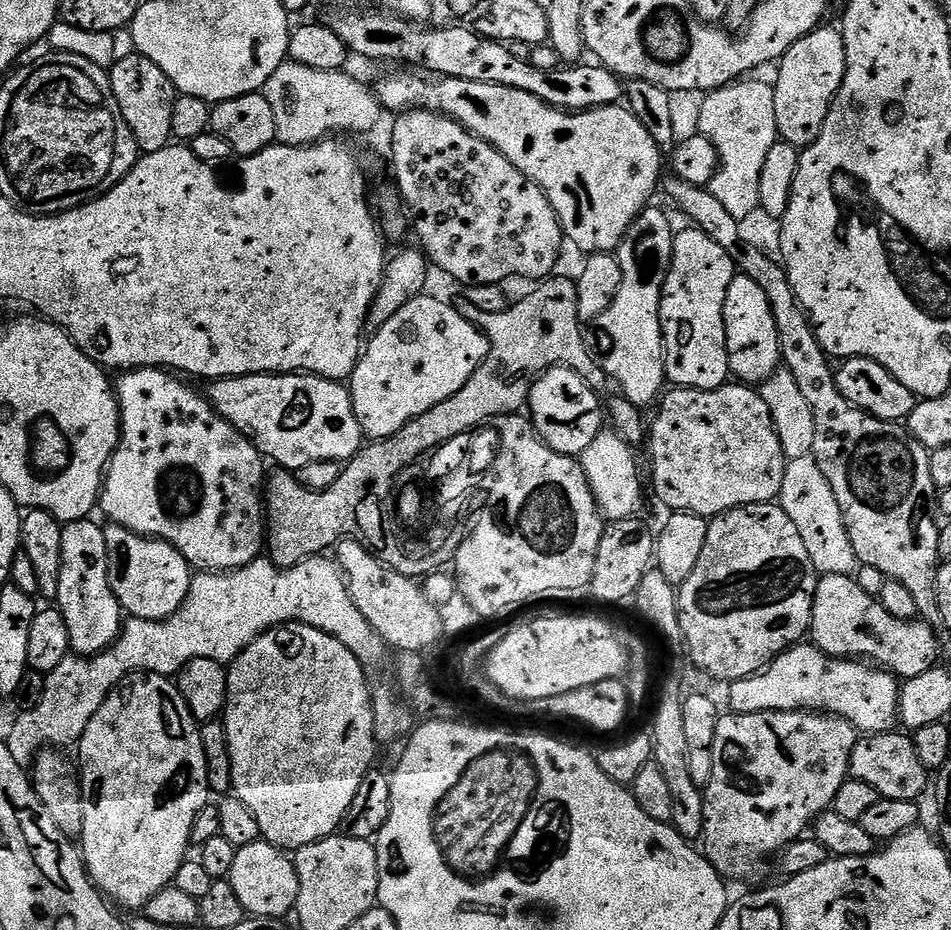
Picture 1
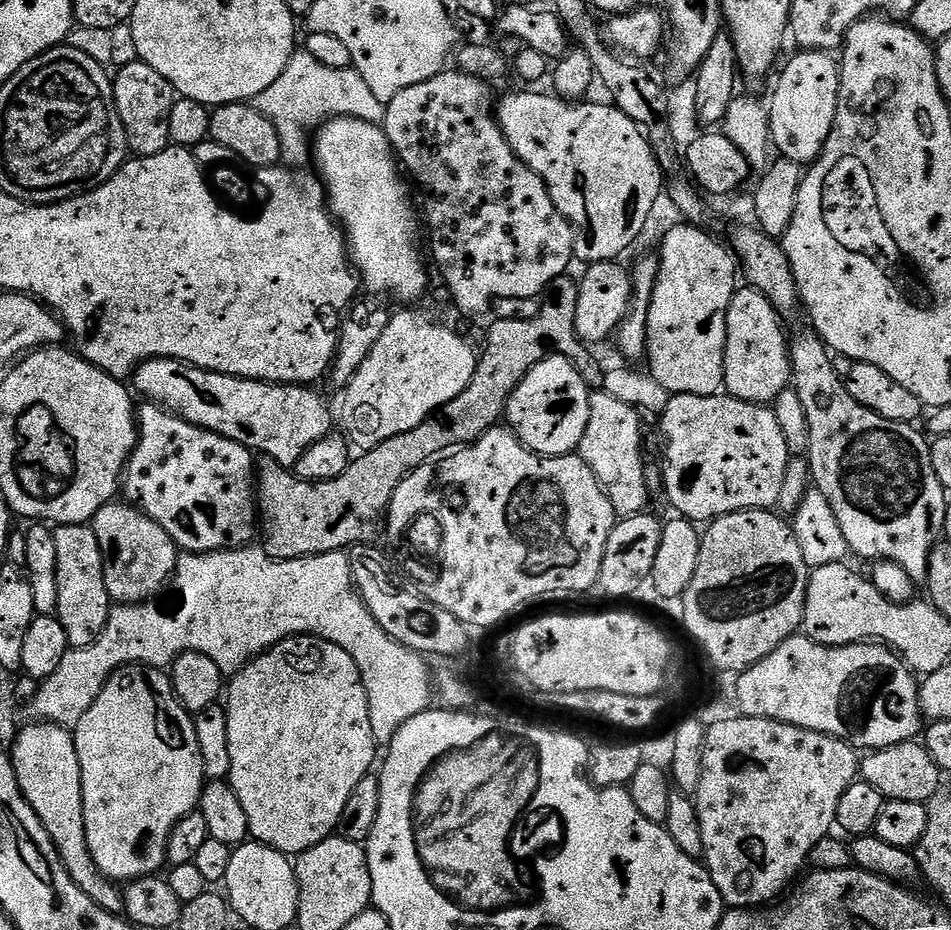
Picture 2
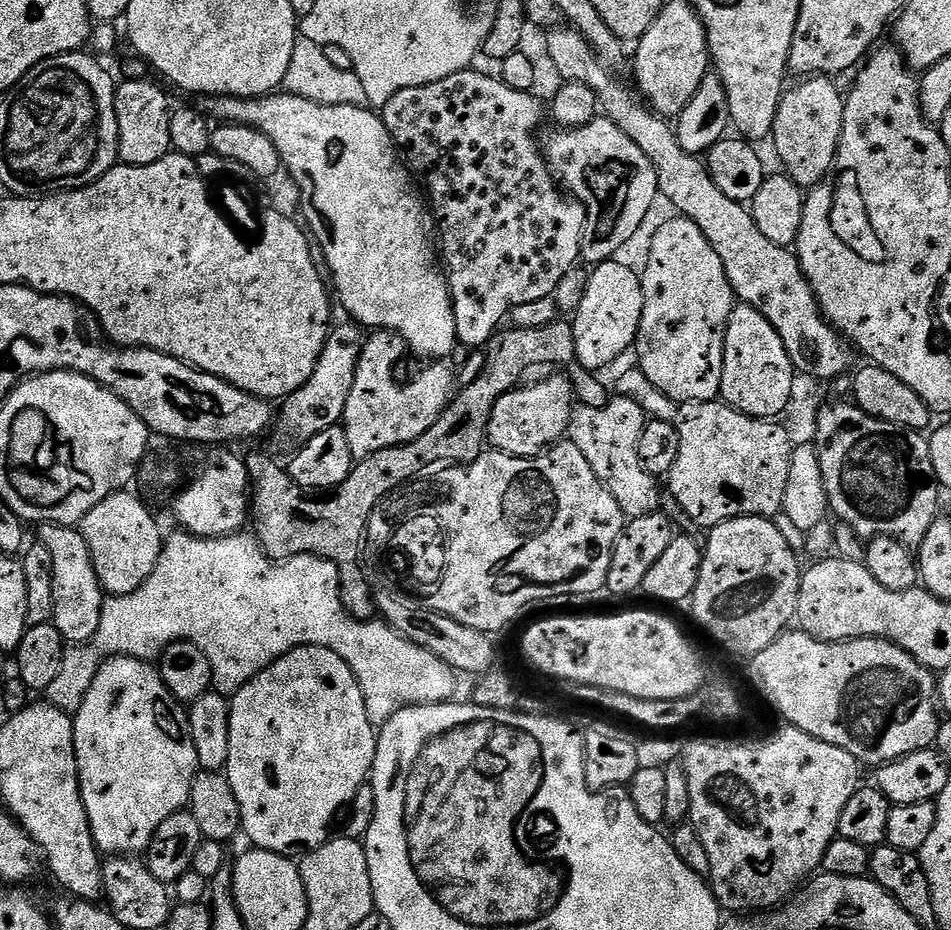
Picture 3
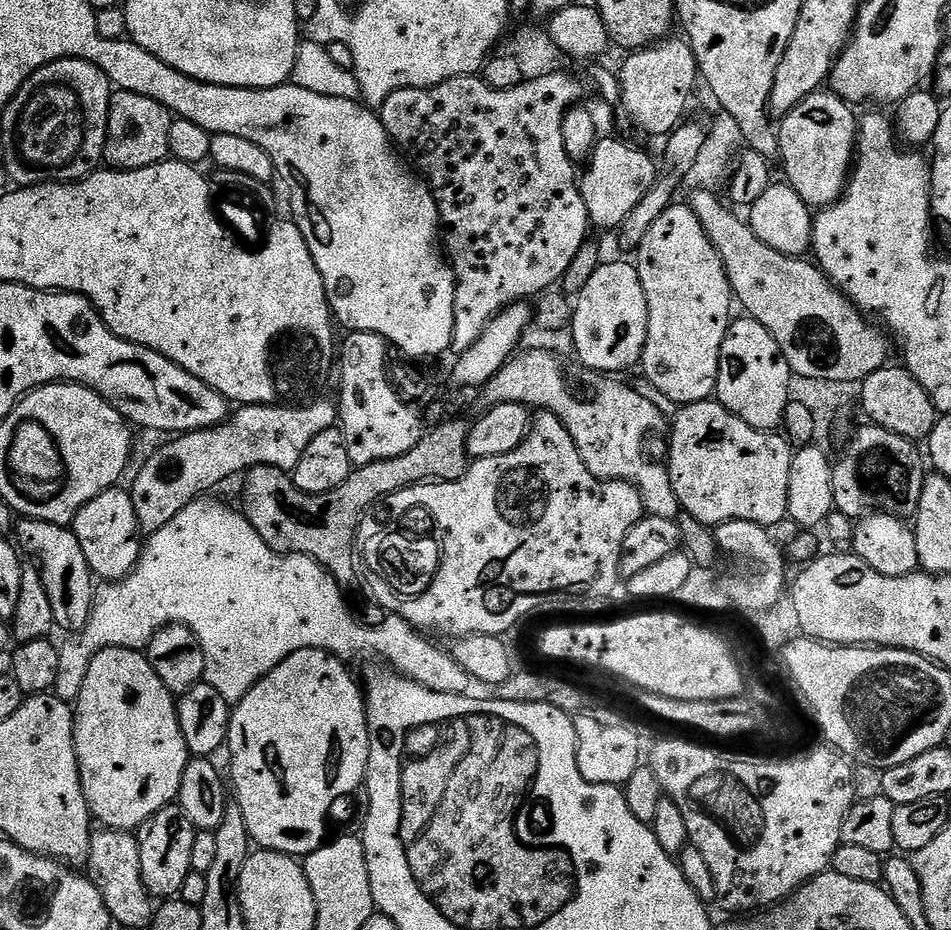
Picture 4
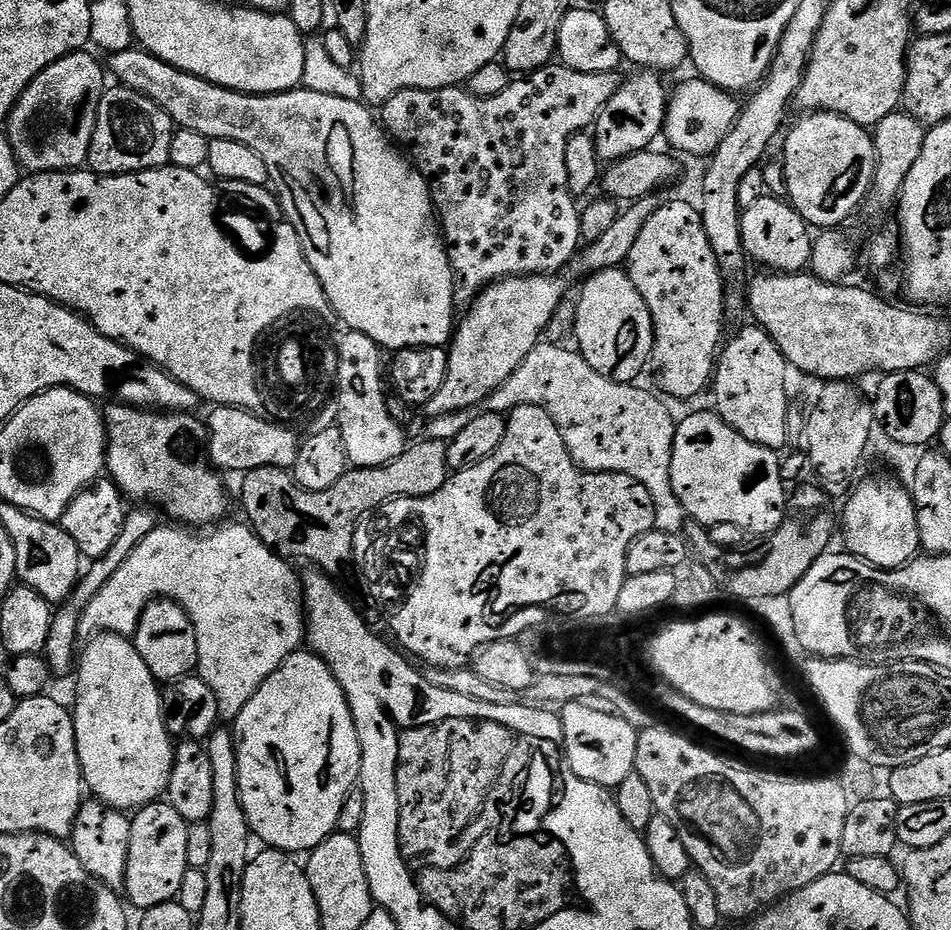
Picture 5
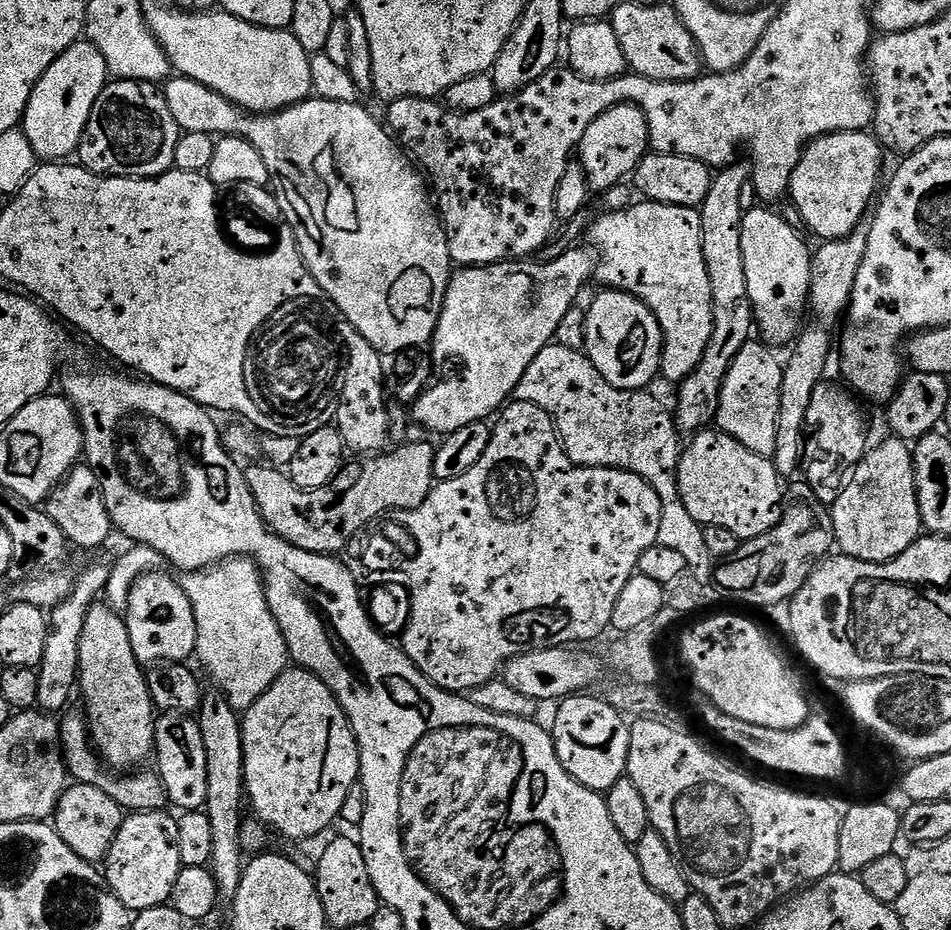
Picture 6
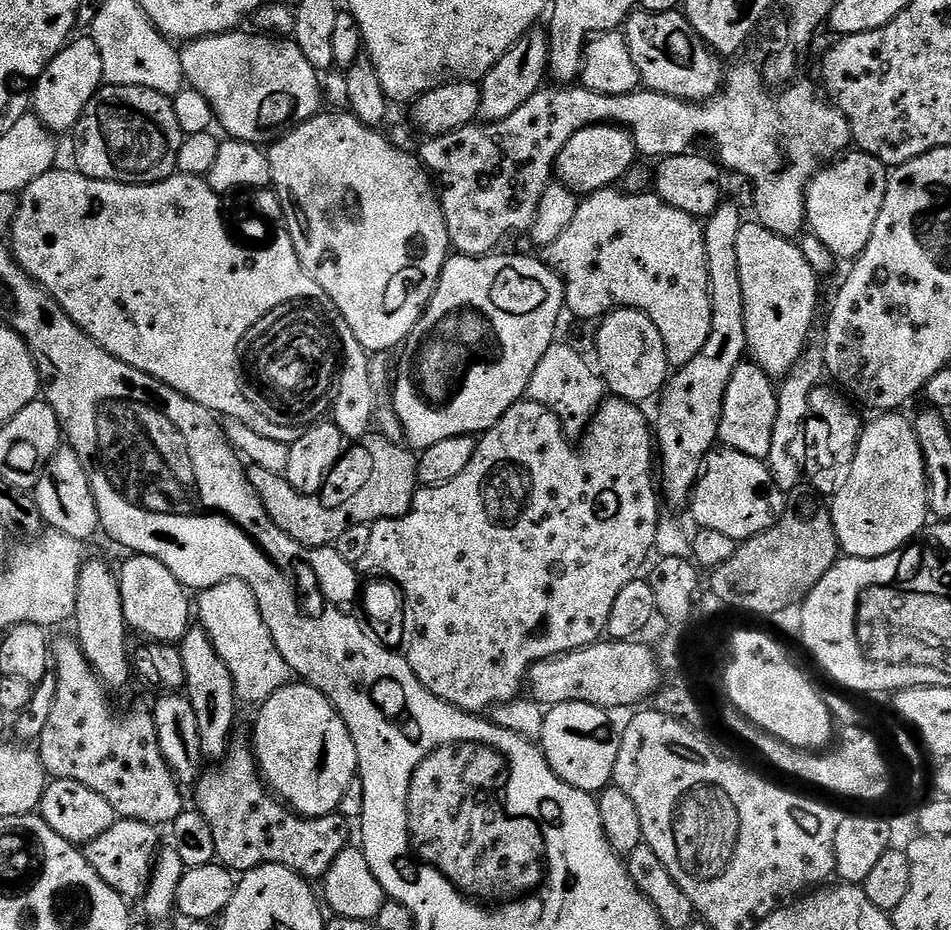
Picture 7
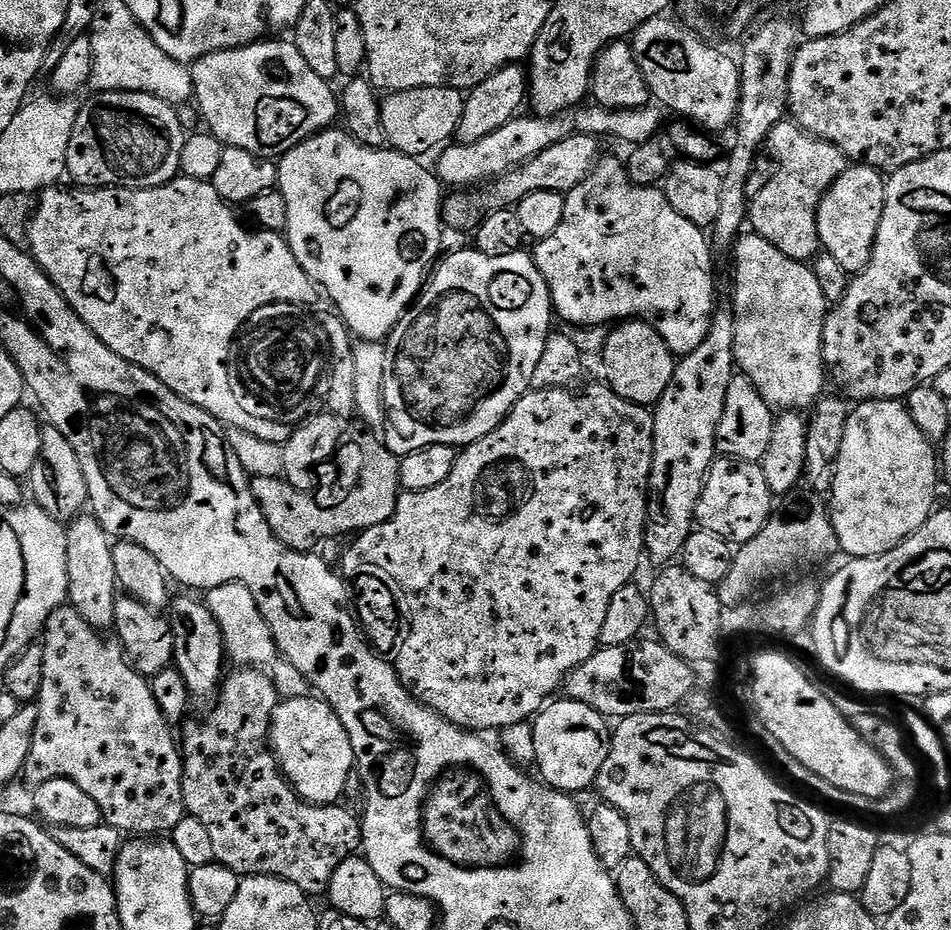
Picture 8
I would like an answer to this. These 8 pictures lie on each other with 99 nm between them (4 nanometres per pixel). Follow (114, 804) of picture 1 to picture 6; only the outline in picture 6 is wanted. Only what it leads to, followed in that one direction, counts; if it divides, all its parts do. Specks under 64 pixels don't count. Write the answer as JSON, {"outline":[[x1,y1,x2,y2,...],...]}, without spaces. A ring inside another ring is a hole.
{"outline":[[104,602,89,608,86,626,82,626,78,692,84,695,88,707,86,719,93,745,113,769,135,769,153,755,156,725,148,677,134,654,134,646,130,646,127,619]]}

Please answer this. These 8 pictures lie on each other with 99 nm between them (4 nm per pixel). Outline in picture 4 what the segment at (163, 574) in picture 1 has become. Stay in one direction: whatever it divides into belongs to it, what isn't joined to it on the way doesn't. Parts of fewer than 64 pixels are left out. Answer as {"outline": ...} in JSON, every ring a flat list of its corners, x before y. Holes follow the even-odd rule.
{"outline":[[120,486,111,488,98,494,98,498,86,502,70,525,72,533,78,538,78,546,82,546,82,554,86,554,93,577,104,582,125,580,134,570,142,547,132,493,125,489,123,492,122,489]]}

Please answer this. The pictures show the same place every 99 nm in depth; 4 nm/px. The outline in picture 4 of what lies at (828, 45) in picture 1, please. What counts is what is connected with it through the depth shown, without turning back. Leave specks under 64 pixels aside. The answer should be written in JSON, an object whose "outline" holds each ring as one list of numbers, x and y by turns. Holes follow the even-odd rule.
{"outline":[[817,90,779,121,779,163,784,163,787,183,813,210,836,203,848,187,854,157,857,155,858,116,852,112,855,112,853,105,835,92]]}

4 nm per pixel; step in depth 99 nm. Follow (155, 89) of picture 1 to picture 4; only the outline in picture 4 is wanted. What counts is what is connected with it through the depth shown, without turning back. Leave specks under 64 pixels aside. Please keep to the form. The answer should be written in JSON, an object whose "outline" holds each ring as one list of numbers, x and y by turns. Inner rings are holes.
{"outline":[[113,91,108,111,108,141,104,147,104,160,112,163,109,165,113,169,129,172,169,159,168,143,173,119,171,112,142,94]]}

